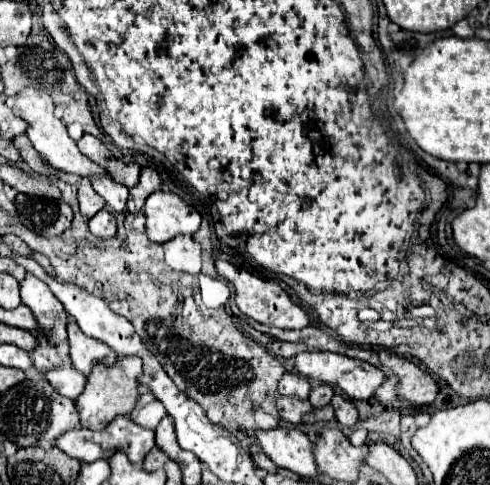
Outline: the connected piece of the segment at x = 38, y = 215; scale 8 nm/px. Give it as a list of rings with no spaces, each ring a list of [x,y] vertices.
[[[18,193],[16,209],[20,223],[42,237],[62,235],[72,223],[72,209],[60,199],[42,199]]]

